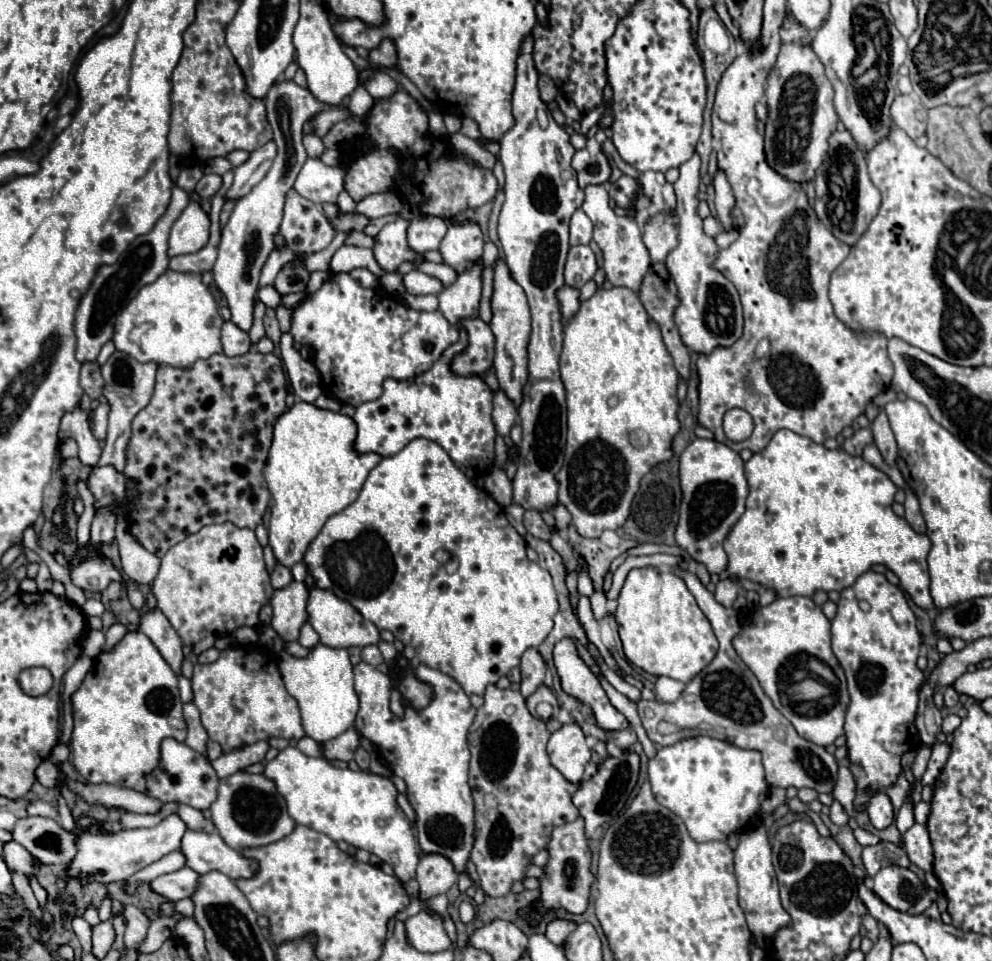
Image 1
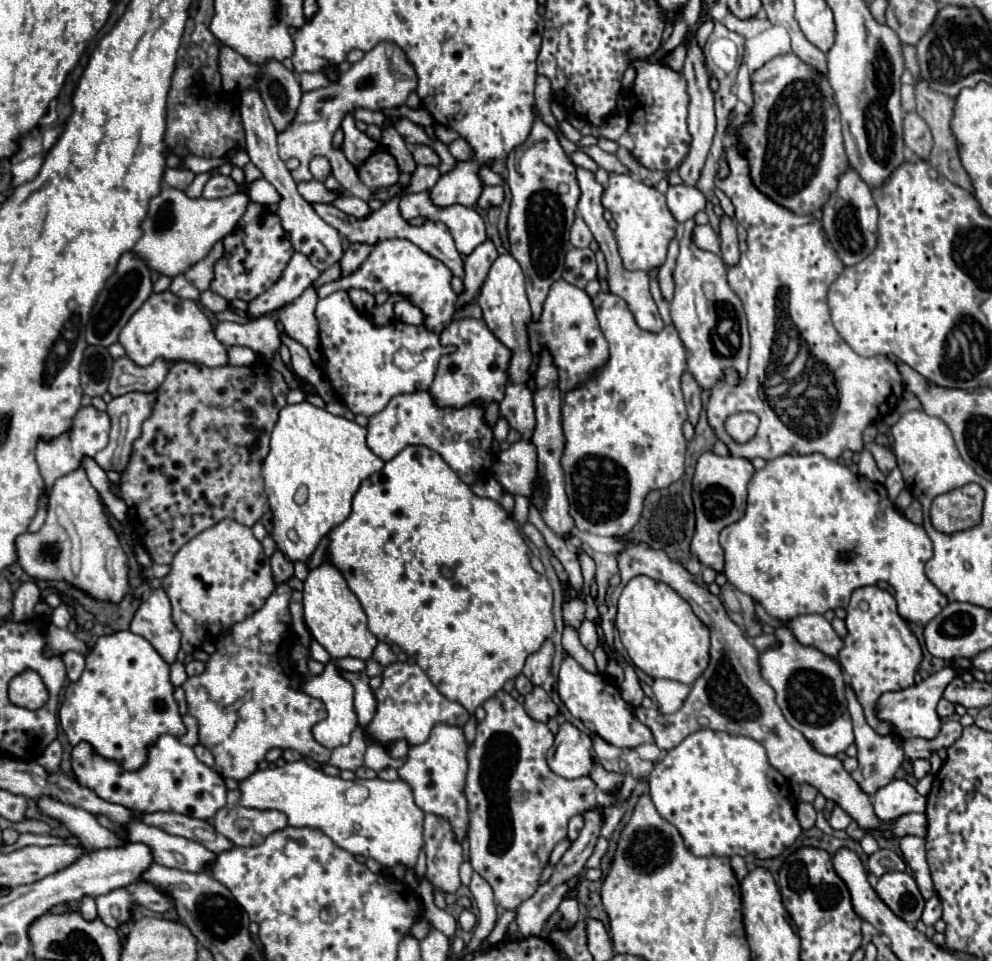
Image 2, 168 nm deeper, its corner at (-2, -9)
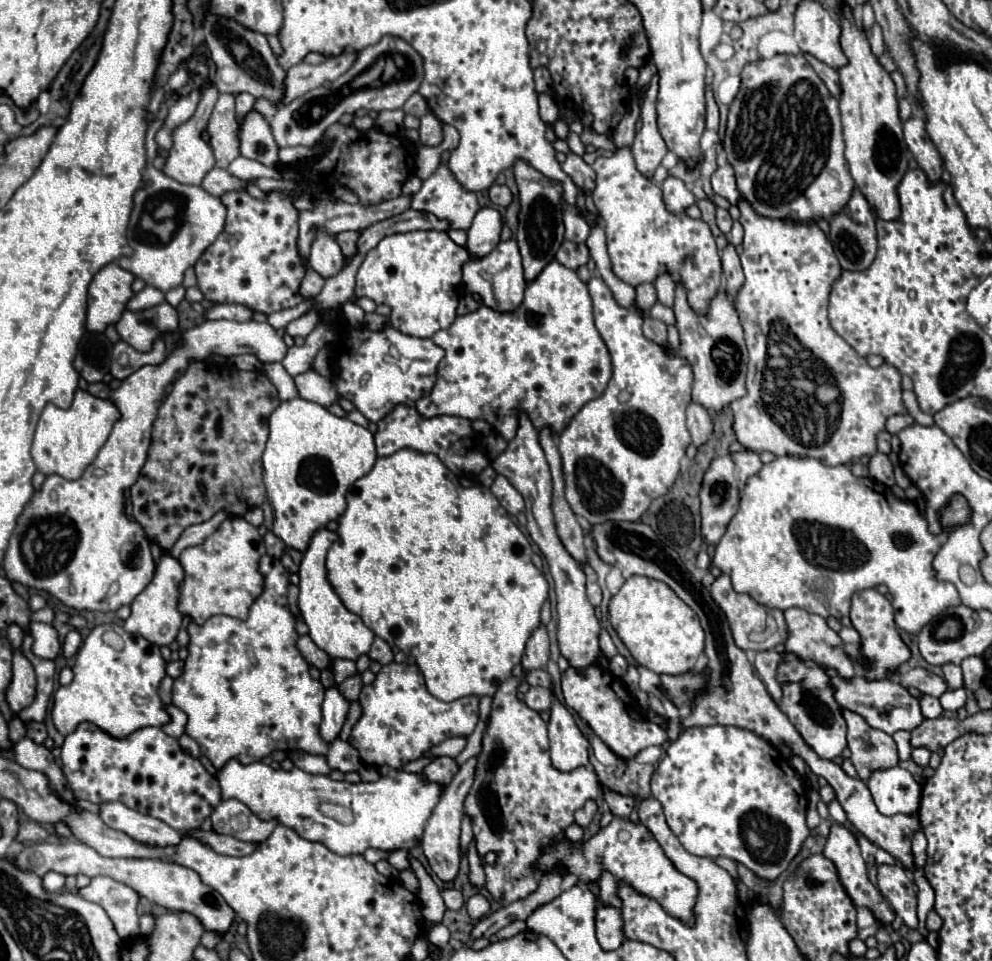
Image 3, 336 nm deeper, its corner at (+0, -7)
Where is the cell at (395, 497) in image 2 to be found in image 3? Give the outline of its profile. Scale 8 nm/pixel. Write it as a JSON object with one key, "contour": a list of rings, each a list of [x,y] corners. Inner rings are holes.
{"contour":[[[401,449],[389,457],[379,457],[371,473],[357,479],[347,493],[347,509],[339,519],[337,541],[331,545],[327,553],[327,573],[329,581],[343,599],[345,607],[359,615],[363,623],[389,645],[397,645],[405,655],[413,655],[419,663],[419,669],[427,681],[427,689],[441,701],[455,701],[467,695],[493,695],[497,687],[511,677],[511,669],[521,661],[525,643],[531,637],[541,621],[541,605],[549,595],[549,583],[541,575],[541,571],[531,563],[531,545],[527,549],[527,537],[519,531],[519,527],[509,519],[509,513],[499,505],[495,495],[479,485],[479,487],[461,487],[459,479],[431,453],[419,453],[415,449]]]}

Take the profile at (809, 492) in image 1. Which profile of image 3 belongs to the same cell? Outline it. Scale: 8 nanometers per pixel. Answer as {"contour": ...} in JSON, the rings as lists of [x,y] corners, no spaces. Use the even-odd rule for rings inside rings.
{"contour":[[[777,457],[773,459],[771,463],[763,465],[763,469],[749,477],[747,479],[747,485],[745,485],[745,491],[741,495],[741,505],[739,505],[739,511],[735,513],[735,517],[731,519],[731,523],[727,525],[727,531],[723,535],[723,539],[719,541],[717,549],[715,549],[715,555],[713,555],[713,565],[717,565],[725,575],[731,577],[733,581],[733,589],[737,593],[747,593],[751,595],[757,603],[765,605],[765,607],[771,607],[771,609],[789,609],[789,607],[801,607],[805,611],[811,611],[811,613],[817,613],[821,617],[845,617],[849,615],[849,605],[851,605],[851,595],[859,589],[871,589],[871,587],[877,587],[879,583],[885,583],[889,587],[889,593],[893,595],[893,607],[895,607],[895,623],[897,627],[901,627],[903,631],[909,631],[909,633],[919,633],[921,627],[925,627],[935,615],[943,613],[947,607],[955,607],[959,605],[959,595],[957,595],[957,589],[953,583],[943,583],[943,581],[937,581],[935,579],[935,571],[931,569],[931,561],[937,553],[937,549],[943,545],[941,537],[939,535],[931,535],[927,531],[927,521],[919,515],[917,511],[917,505],[911,503],[911,501],[901,501],[893,495],[893,491],[885,485],[881,485],[879,481],[871,479],[871,477],[855,477],[849,467],[845,465],[837,465],[837,467],[829,467],[829,465],[823,465],[821,461],[817,459],[811,459],[811,457]]]}

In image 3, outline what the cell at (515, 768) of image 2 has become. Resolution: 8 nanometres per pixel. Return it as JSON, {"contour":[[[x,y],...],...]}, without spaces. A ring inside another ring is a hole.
{"contour":[[[511,677],[505,683],[501,683],[497,693],[493,695],[491,713],[481,739],[481,751],[475,755],[477,759],[475,779],[465,799],[465,813],[471,817],[473,823],[475,847],[479,857],[485,857],[487,853],[497,855],[495,863],[485,863],[483,867],[487,875],[487,891],[499,905],[509,905],[517,899],[527,897],[537,889],[537,875],[541,871],[539,855],[543,853],[543,849],[549,845],[553,837],[559,837],[573,823],[573,813],[579,807],[583,807],[587,799],[597,799],[601,791],[601,783],[595,771],[577,767],[571,773],[561,773],[551,765],[547,723],[541,719],[537,711],[529,709],[523,701],[517,699],[519,683],[521,679]]]}

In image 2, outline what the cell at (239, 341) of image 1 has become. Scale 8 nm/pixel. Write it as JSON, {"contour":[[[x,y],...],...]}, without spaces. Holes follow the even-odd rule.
{"contour":[[[231,347],[229,349],[229,365],[253,365],[257,355],[247,347]]]}

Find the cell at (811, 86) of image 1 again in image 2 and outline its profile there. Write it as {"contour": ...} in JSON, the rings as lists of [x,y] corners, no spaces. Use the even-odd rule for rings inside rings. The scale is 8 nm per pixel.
{"contour":[[[787,53],[773,57],[751,75],[753,109],[751,121],[743,123],[737,131],[737,149],[749,163],[749,177],[753,185],[769,197],[773,203],[793,211],[795,215],[807,215],[819,211],[829,195],[837,189],[839,177],[847,171],[847,157],[843,149],[839,109],[833,99],[833,89],[825,75],[817,73],[811,65],[803,63],[797,55]]]}

